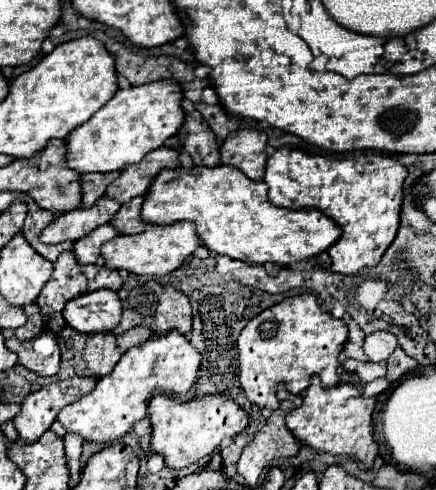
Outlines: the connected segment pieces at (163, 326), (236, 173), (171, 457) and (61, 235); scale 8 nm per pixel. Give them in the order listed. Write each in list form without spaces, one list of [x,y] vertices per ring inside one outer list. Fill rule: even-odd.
[[[126,279],[122,289],[118,291],[118,295],[120,295],[120,301],[122,301],[122,319],[112,329],[114,335],[122,335],[124,331],[128,331],[136,325],[144,325],[144,327],[152,329],[154,335],[164,335],[164,333],[170,333],[172,329],[176,329],[184,337],[190,337],[192,309],[190,309],[188,297],[184,293],[180,293],[178,289],[174,289],[170,285],[160,285],[156,281],[140,283],[136,279]]]
[[[198,165],[196,173],[182,167],[162,169],[150,183],[140,217],[158,225],[192,221],[200,241],[212,253],[258,265],[268,261],[288,265],[310,259],[328,249],[340,235],[338,225],[318,209],[294,211],[270,205],[268,185],[264,181],[252,181],[232,165]]]
[[[156,395],[150,399],[148,417],[152,425],[150,449],[164,457],[166,467],[182,469],[188,467],[202,457],[210,455],[224,439],[236,437],[248,425],[248,415],[228,397],[222,395],[206,395],[192,401],[172,401],[166,395]]]
[[[102,197],[98,205],[90,209],[74,209],[70,213],[60,213],[54,221],[40,233],[42,243],[62,243],[62,241],[76,241],[100,225],[106,225],[112,215],[118,211],[120,203]]]

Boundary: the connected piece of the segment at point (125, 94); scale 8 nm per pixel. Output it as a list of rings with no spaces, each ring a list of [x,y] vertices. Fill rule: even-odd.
[[[174,81],[118,89],[94,117],[66,135],[66,165],[76,173],[108,173],[120,171],[130,163],[140,163],[146,153],[162,147],[180,129],[184,121],[180,99],[182,89]]]

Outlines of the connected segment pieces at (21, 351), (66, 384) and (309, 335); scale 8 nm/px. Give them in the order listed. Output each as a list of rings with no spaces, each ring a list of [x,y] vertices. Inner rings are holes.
[[[40,333],[30,341],[18,341],[16,337],[6,339],[6,347],[18,355],[18,363],[38,375],[56,375],[60,365],[60,349],[56,335]]]
[[[72,377],[30,393],[22,403],[22,411],[14,417],[14,427],[20,439],[26,443],[40,439],[40,435],[50,429],[60,409],[88,395],[96,387],[96,381],[96,377]]]
[[[312,293],[288,297],[250,319],[238,335],[240,385],[250,403],[262,409],[278,409],[276,385],[284,383],[294,395],[310,385],[310,377],[322,377],[324,387],[338,383],[338,355],[346,343],[348,329],[342,319],[324,313]]]

